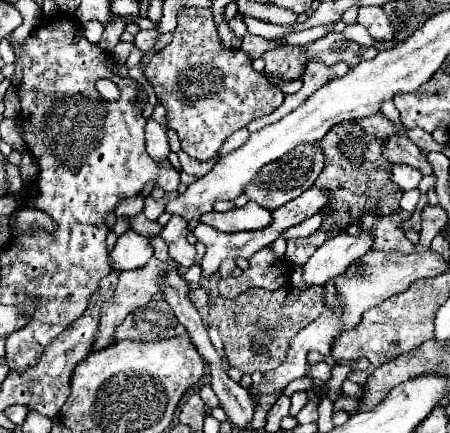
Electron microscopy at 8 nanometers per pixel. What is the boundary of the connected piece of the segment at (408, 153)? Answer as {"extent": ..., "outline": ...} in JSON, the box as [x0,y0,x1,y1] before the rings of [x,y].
{"extent":[383,131,433,175],"outline":[[[403,131],[393,135],[385,140],[383,155],[392,164],[407,164],[418,169],[422,175],[431,175],[433,173],[432,166],[429,164],[422,151],[408,138],[398,137],[398,135],[406,135]]]}

